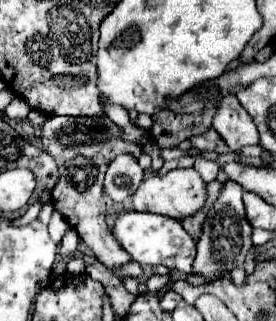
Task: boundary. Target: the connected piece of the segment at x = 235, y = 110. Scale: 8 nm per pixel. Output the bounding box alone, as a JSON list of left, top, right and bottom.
[214,96,260,150]

